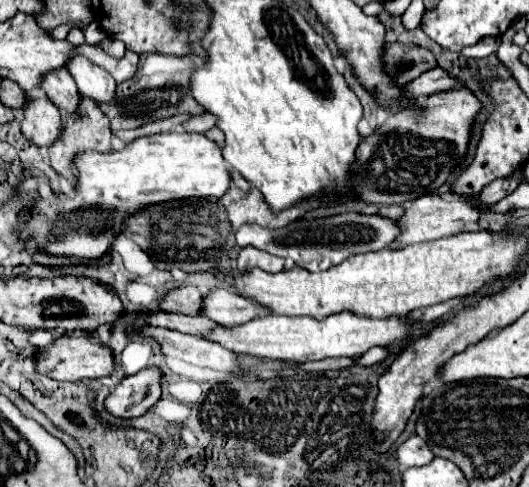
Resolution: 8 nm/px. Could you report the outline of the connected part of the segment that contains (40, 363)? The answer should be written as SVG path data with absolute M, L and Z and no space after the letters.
M61 336L61 338L53 340L49 346L37 348L35 360L37 360L37 372L41 372L53 380L69 380L69 382L77 382L81 378L93 380L93 378L109 376L115 366L115 358L113 358L111 350L99 342L93 342L87 336L81 336L81 338Z

